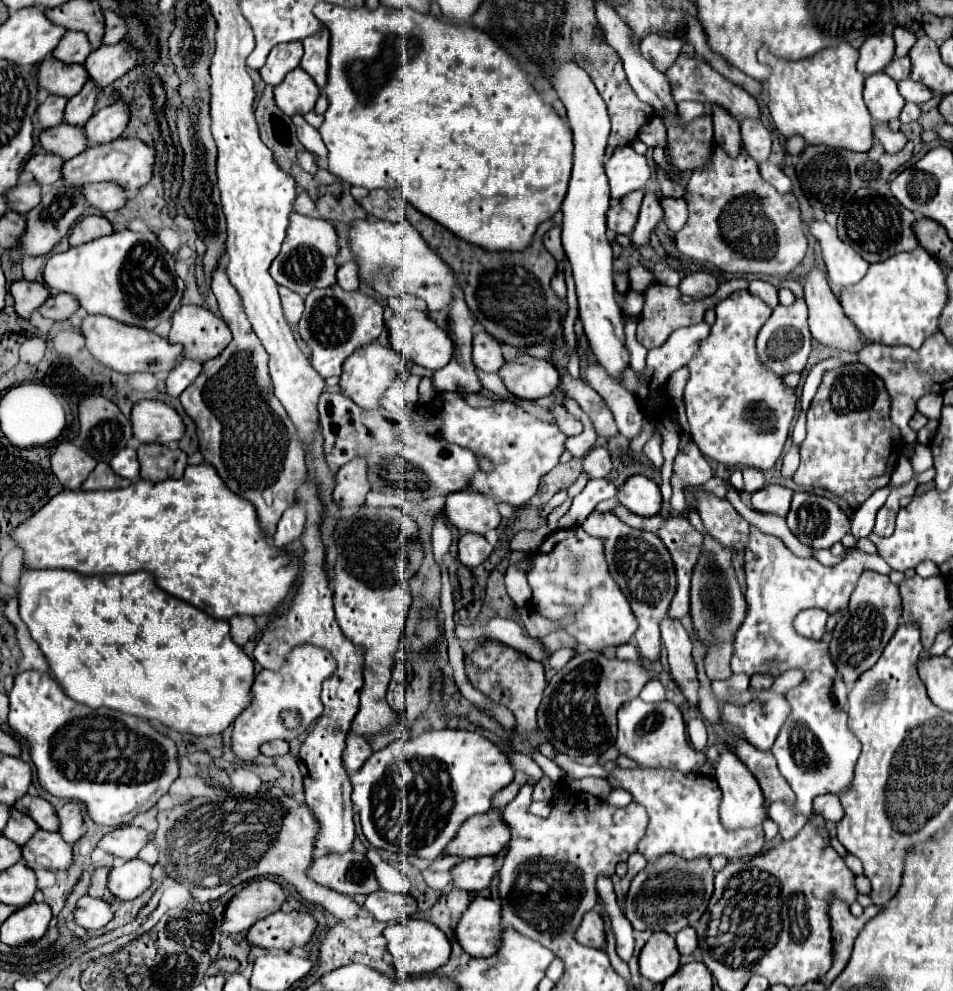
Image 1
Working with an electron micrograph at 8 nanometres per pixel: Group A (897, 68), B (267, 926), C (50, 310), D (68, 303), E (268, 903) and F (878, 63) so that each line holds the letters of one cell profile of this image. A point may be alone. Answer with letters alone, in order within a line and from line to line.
A
B
C D
E
F

